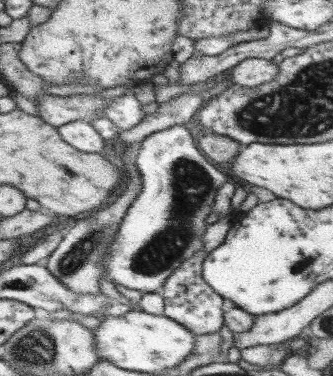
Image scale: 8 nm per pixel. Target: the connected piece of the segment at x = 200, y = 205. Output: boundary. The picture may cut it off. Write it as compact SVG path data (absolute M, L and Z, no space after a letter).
M173 125L163 131L157 131L145 137L140 144L134 164L141 176L141 189L129 205L120 229L117 229L115 237L107 245L107 251L99 261L99 266L103 268L103 278L114 285L149 293L159 291L165 278L177 269L181 262L202 248L202 236L207 227L204 220L212 213L215 193L217 188L227 181L227 175L199 153L193 143L193 137L183 125Z

